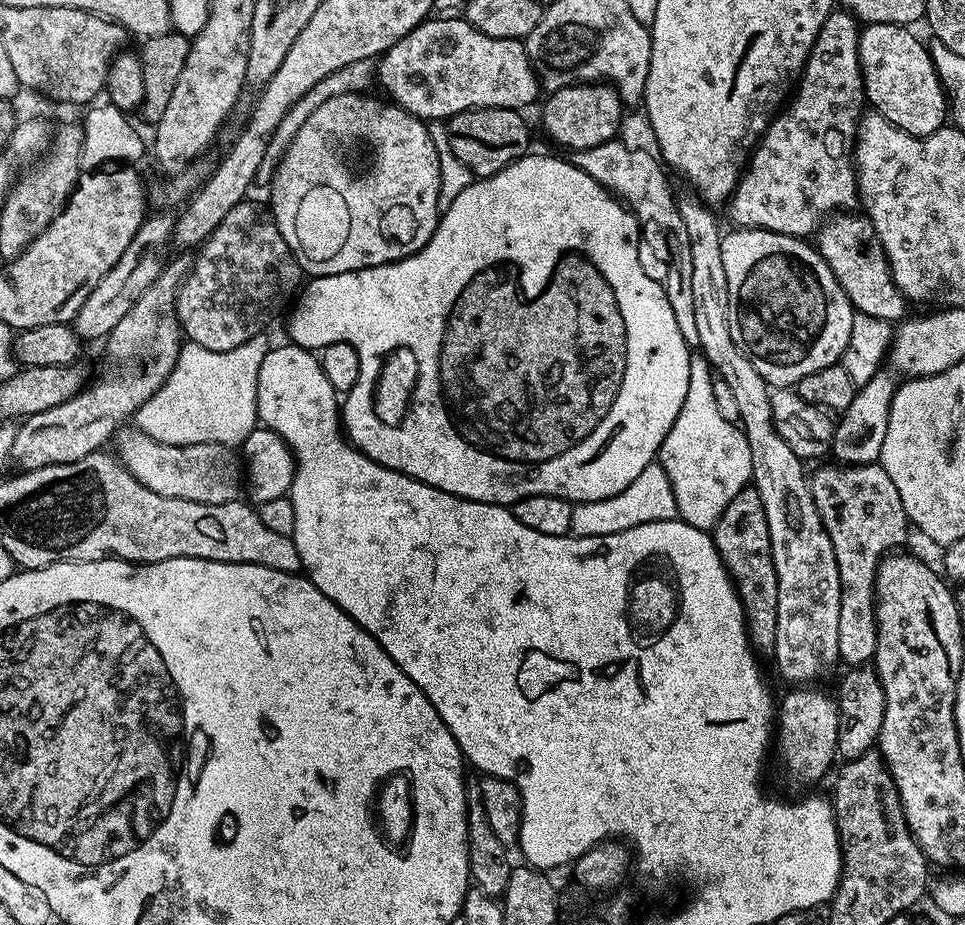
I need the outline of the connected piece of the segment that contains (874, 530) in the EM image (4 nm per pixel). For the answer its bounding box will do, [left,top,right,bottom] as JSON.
[810,462,910,666]

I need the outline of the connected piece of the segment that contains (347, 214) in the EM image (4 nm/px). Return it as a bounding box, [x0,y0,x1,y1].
[270,92,442,277]

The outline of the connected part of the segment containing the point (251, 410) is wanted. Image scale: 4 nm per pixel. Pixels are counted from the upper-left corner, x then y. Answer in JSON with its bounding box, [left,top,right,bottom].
[134,334,270,445]

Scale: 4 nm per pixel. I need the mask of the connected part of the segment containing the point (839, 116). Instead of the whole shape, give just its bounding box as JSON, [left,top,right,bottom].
[727,10,866,238]

